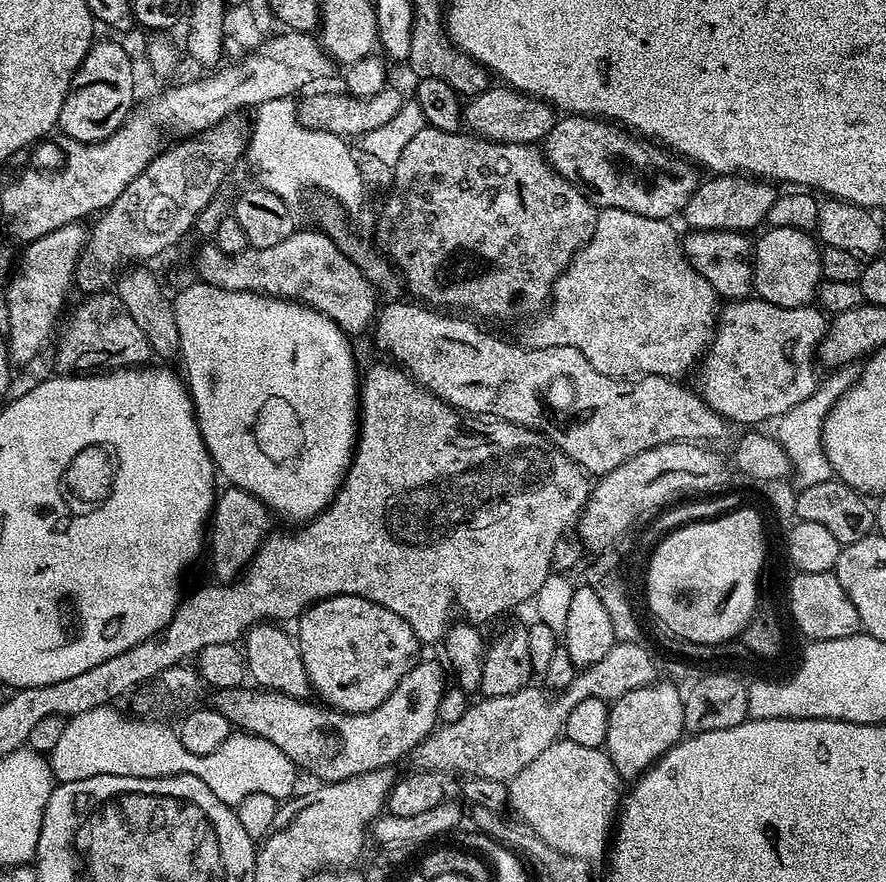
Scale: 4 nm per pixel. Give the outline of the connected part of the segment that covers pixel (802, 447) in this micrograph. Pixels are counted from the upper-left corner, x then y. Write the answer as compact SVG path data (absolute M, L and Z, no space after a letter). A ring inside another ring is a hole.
M845 366L839 370L833 371L828 381L821 383L817 387L815 394L810 398L806 398L806 402L798 402L798 406L794 406L786 415L779 417L780 433L778 439L780 445L786 450L791 467L794 469L794 476L800 479L801 485L817 484L823 480L833 479L834 473L830 466L826 454L822 437L824 435L824 419L828 416L828 411L836 405L836 401L840 399L840 395L851 388L856 383L858 376L851 367Z

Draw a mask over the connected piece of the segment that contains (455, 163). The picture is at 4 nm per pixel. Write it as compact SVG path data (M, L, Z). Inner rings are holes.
M425 126L410 142L406 143L396 164L391 169L392 189L380 208L380 217L376 220L376 240L379 251L392 261L403 283L425 305L435 306L440 310L460 310L477 312L480 316L493 316L500 320L524 320L535 317L553 299L556 279L568 268L568 263L576 257L577 252L587 244L596 229L598 209L587 195L572 181L562 178L548 163L548 157L539 147L531 144L499 144L497 140L486 140L475 134L463 131L447 133Z

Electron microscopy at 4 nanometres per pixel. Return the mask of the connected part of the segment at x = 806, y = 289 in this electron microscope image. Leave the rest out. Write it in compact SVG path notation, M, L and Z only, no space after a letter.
M769 227L764 231L754 240L752 283L755 295L779 308L809 307L817 299L822 279L821 249L817 241L807 231L798 228Z

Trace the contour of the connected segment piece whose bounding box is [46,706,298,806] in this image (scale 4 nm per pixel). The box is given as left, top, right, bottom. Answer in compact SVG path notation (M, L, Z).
M105 706L86 710L86 714L73 716L65 723L68 725L52 744L52 753L46 756L56 784L82 782L95 776L197 776L214 790L217 798L233 806L240 805L250 794L270 794L277 802L283 802L297 791L296 765L266 738L236 730L225 738L216 752L199 756L182 746L175 727L167 728L156 718L123 716L114 709Z

